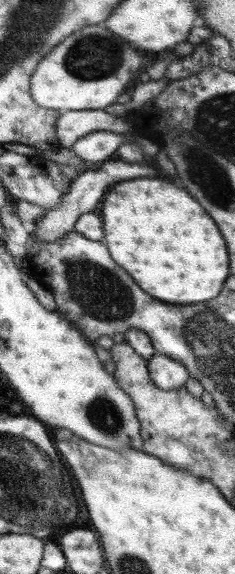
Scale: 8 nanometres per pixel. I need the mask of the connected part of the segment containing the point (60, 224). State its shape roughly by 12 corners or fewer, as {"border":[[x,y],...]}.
{"border":[[109,159],[81,169],[58,206],[36,221],[46,243],[73,231],[112,183],[158,177],[148,165]]}

